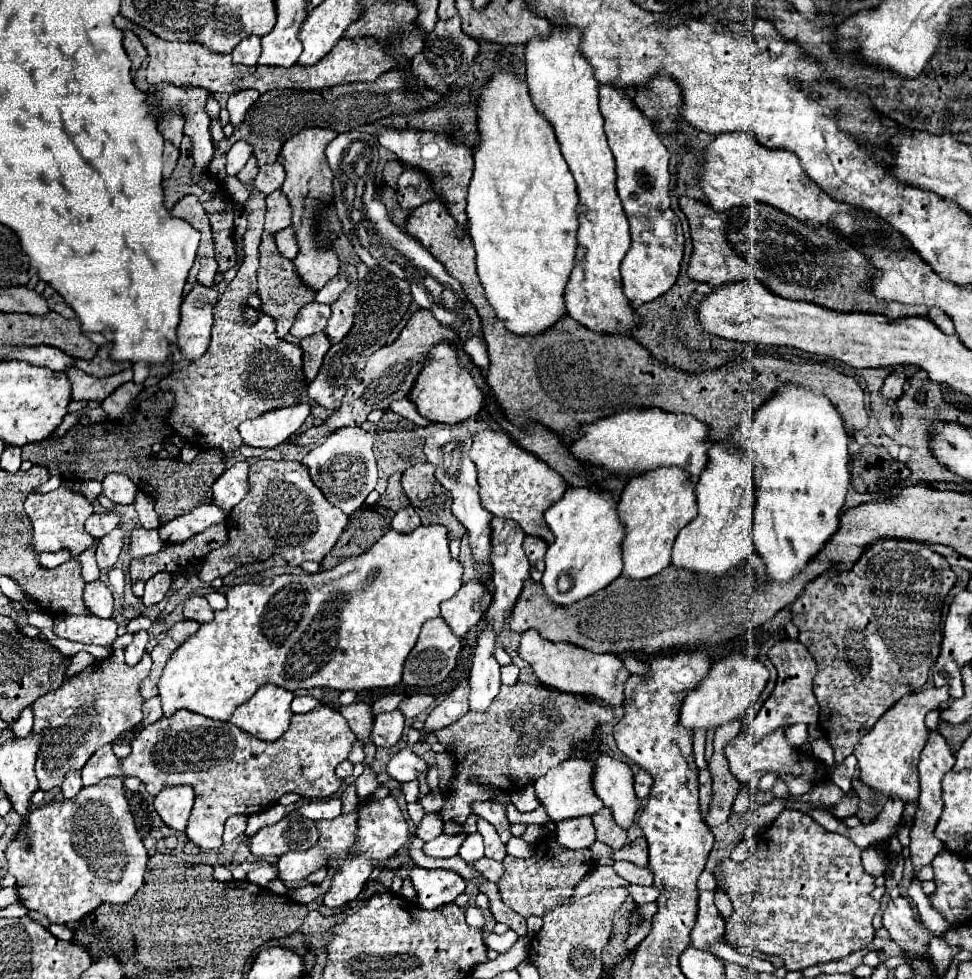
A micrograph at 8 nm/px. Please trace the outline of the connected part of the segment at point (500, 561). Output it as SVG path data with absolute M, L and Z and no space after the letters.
M492 517L490 521L490 529L492 529L492 553L490 553L490 561L492 561L492 587L494 587L494 597L492 597L492 605L486 613L488 625L492 627L492 631L498 635L504 627L506 615L514 609L520 593L522 593L522 585L526 579L530 579L530 563L526 559L526 553L522 549L522 539L524 539L524 531L512 523L510 519L498 519Z

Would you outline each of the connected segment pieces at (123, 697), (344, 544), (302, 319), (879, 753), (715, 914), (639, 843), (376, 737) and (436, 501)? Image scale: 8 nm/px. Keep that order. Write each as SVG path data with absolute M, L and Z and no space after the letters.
M114 649L108 659L92 663L92 667L86 667L84 671L80 671L80 675L74 675L72 679L64 681L56 691L48 691L40 699L36 699L36 703L32 705L34 731L44 735L42 747L40 747L38 759L36 759L36 777L38 777L42 791L60 787L64 775L72 769L82 769L84 763L90 759L90 755L94 755L94 751L100 745L114 743L118 735L122 735L124 731L130 731L134 725L138 725L142 721L142 705L146 699L144 697L140 699L140 685L150 675L150 667L152 667L150 655L144 655L138 665L130 667L124 661L124 651Z
M364 505L354 511L348 519L348 525L328 557L322 561L322 569L332 569L336 563L350 555L362 555L376 543L382 535L390 531L390 519L394 511L384 509L382 505Z
M308 303L302 307L296 315L296 321L290 329L290 333L298 339L314 335L318 331L324 331L326 321L330 317L330 307L328 305L318 305L318 303Z
M930 687L918 693L902 697L896 705L892 705L876 725L860 739L854 749L860 769L859 778L870 789L886 795L898 797L902 803L916 803L918 801L918 761L920 751L928 739L928 731L924 725L924 717L930 709L940 707L942 701L948 701L948 687Z
M702 891L698 899L698 921L692 929L692 945L700 951L710 951L710 947L724 935L724 919L714 905L714 893Z
M638 837L636 841L624 845L622 849L616 849L612 851L612 859L622 859L622 861L632 861L640 867L646 867L648 865L648 847L646 847L646 839L644 837Z
M394 709L390 713L376 715L370 737L378 747L392 747L402 737L402 731L404 731L404 715L400 709Z
M418 463L402 473L402 487L410 499L410 505L420 515L422 523L440 523L448 529L450 539L462 537L464 527L452 513L452 495L444 489L436 477L432 463Z

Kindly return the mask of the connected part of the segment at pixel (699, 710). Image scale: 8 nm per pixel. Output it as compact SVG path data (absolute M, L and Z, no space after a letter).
M744 650L732 652L726 659L720 659L716 665L712 665L702 685L686 695L678 725L694 733L698 729L702 731L718 729L730 721L736 721L760 697L766 681L768 681L768 669L760 663L758 658L752 657Z

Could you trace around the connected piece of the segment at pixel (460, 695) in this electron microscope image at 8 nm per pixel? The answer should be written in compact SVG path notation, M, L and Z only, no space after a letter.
M468 687L454 689L438 707L434 707L434 711L428 713L420 741L426 741L432 733L438 731L438 727L450 725L460 717L464 717L466 713L468 713Z

